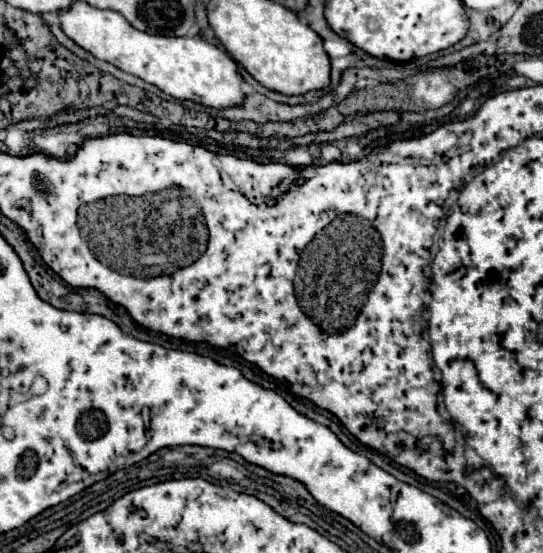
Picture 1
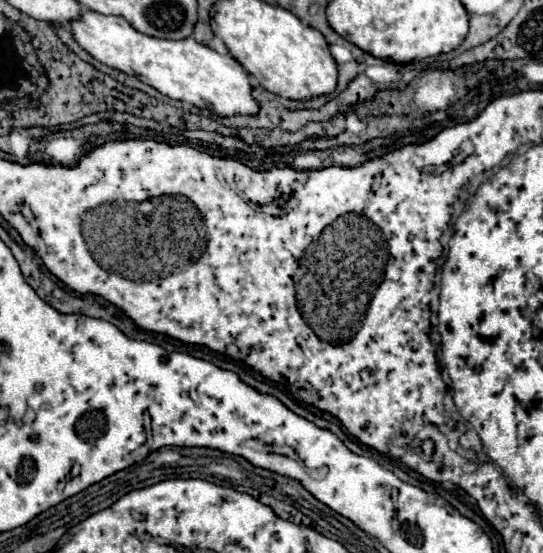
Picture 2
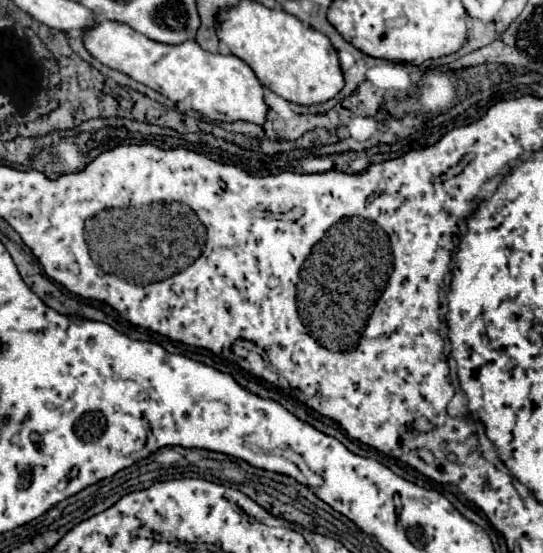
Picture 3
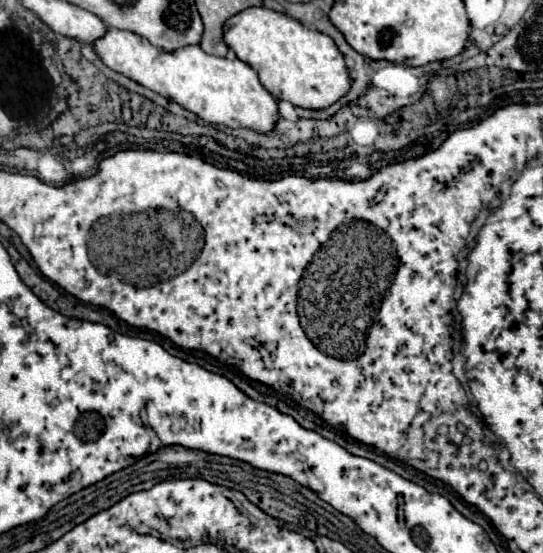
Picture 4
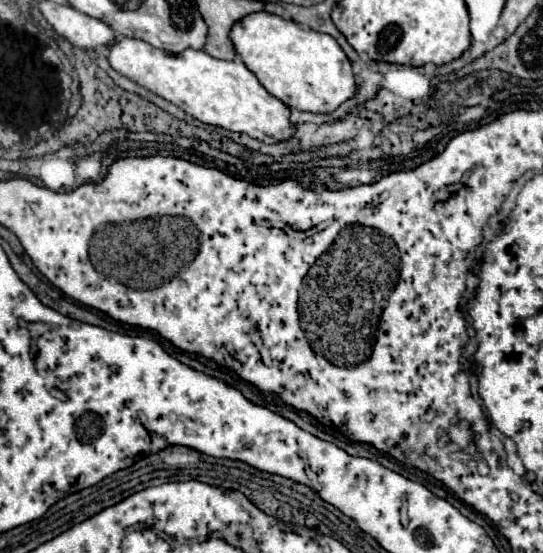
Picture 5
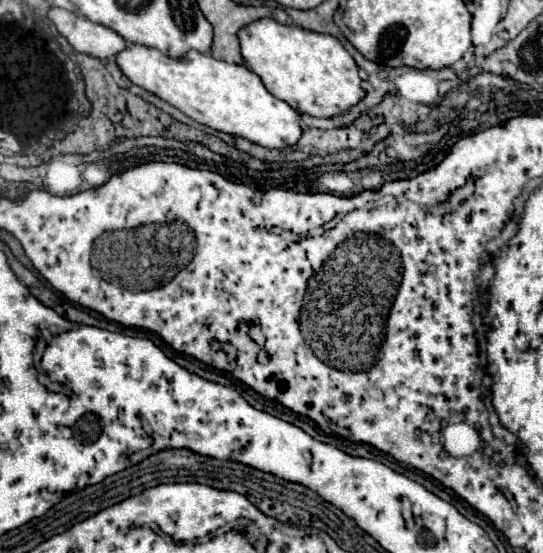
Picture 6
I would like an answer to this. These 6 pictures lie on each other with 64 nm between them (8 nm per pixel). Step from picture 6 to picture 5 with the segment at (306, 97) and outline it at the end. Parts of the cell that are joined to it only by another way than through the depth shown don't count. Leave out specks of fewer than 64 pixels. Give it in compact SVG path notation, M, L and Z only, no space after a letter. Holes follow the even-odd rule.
M256 12L234 24L232 42L240 60L256 74L260 84L278 100L290 108L330 114L342 102L356 96L356 76L352 64L338 42L310 28L300 28L296 22L288 22L276 14Z

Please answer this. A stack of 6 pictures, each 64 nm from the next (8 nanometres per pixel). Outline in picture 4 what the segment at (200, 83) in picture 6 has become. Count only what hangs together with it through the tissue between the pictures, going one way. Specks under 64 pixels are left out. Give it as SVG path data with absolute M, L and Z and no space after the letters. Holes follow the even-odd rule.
M108 30L104 38L96 40L94 48L108 68L184 106L208 124L250 128L270 134L280 120L276 98L260 84L258 74L238 58L230 60L210 56L200 46L186 46L176 52L166 52L152 46L142 36L126 30Z

